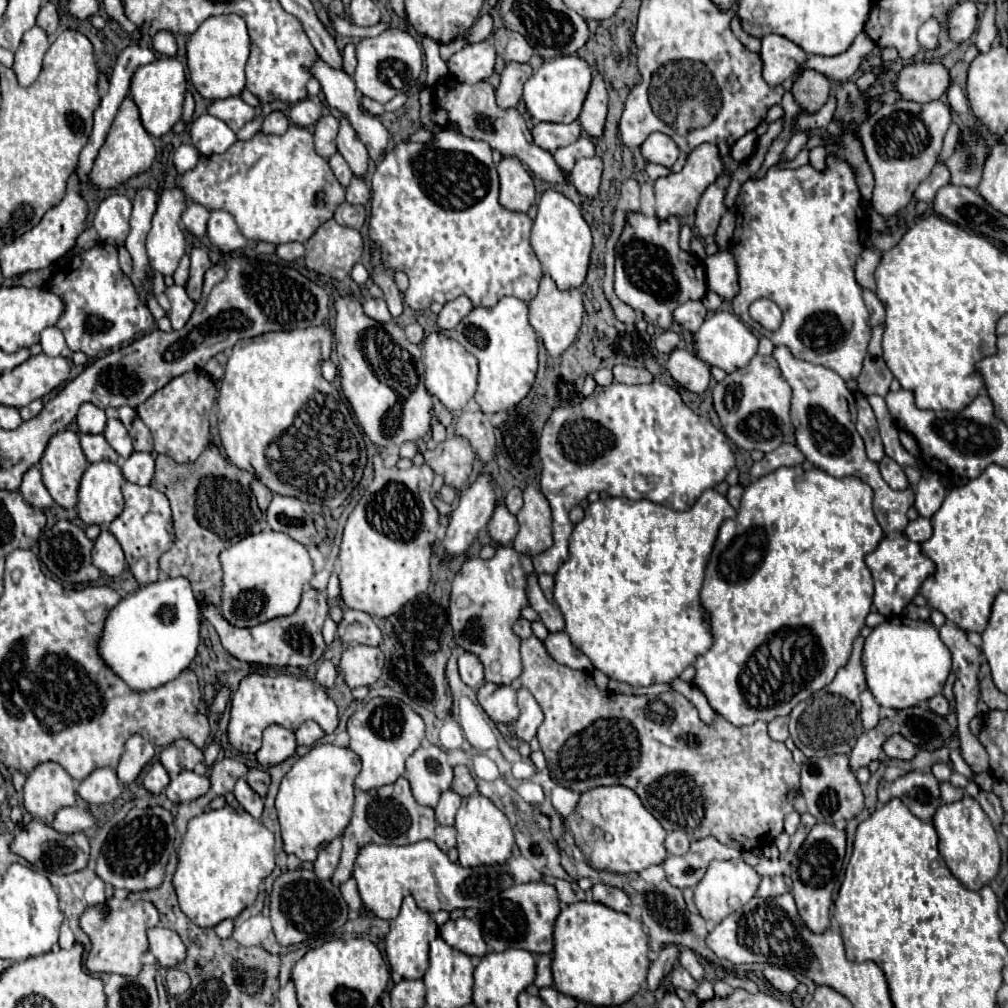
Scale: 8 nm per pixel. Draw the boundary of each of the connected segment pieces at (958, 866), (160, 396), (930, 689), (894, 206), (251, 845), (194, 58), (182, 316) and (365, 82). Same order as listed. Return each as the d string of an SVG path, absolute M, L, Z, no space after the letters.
M965 795L957 803L941 805L933 817L933 825L939 833L939 851L947 867L967 889L979 891L997 877L1001 865L999 835L991 819L985 815L981 805L973 797Z
M189 371L171 379L171 383L141 403L137 413L153 433L155 451L169 455L177 463L193 463L209 443L209 415L215 403L215 393L217 387L205 371Z
M907 617L887 619L865 639L863 671L867 687L881 707L907 709L943 691L951 671L951 653L929 621L913 621Z
M899 99L891 105L881 105L879 111L869 115L869 119L855 127L855 135L859 135L867 163L871 165L875 175L871 203L877 213L889 217L907 207L907 203L913 199L917 185L931 173L933 165L937 163L949 125L951 109L943 101L913 103Z
M225 805L223 809L217 811L207 809L203 815L191 819L179 847L179 863L173 875L179 907L199 927L215 927L223 919L235 919L245 907L255 903L261 881L273 869L275 869L273 833L259 819L247 815L247 811L233 809L231 805Z
M239 15L209 17L187 41L187 67L191 83L205 99L239 97L245 89L245 63L249 59L249 33Z
M179 285L169 287L167 297L171 301L171 309L169 309L171 325L173 325L173 329L181 329L189 321L193 309L195 309L195 303L187 297L185 287L179 287Z
M399 29L383 31L379 37L367 37L357 43L357 69L355 69L355 85L357 91L369 99L379 103L387 103L397 93L407 93L417 85L417 79L423 69L423 51L417 41Z

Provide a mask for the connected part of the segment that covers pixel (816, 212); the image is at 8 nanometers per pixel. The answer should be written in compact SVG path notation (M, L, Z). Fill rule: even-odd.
M827 155L823 171L817 171L813 165L803 165L797 169L781 169L779 165L773 165L763 177L747 179L741 185L735 207L737 207L737 227L729 249L731 255L735 257L739 273L739 293L733 299L735 315L739 315L739 319L745 325L753 327L763 337L771 339L775 347L779 345L789 347L797 359L823 365L835 371L837 375L841 375L845 381L857 379L867 351L869 325L867 325L867 309L861 297L861 287L857 285L853 271L857 257L861 255L869 240L870 222L861 205L861 195L857 189L853 167L841 157L835 159L835 155ZM761 297L775 301L783 311L783 323L777 331L767 331L749 317L749 305Z

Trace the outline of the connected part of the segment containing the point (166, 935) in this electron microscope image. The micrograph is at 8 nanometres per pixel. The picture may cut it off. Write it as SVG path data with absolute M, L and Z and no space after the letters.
M153 927L147 931L147 937L149 937L149 951L157 957L159 965L175 967L183 963L183 959L187 957L185 943L175 931L167 927Z

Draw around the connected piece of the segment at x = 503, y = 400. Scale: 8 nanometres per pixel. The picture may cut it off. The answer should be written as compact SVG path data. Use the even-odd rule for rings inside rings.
M503 297L495 307L475 307L459 325L457 341L477 357L479 383L475 401L483 413L515 407L531 389L537 371L537 335L529 325L529 311L517 297Z

